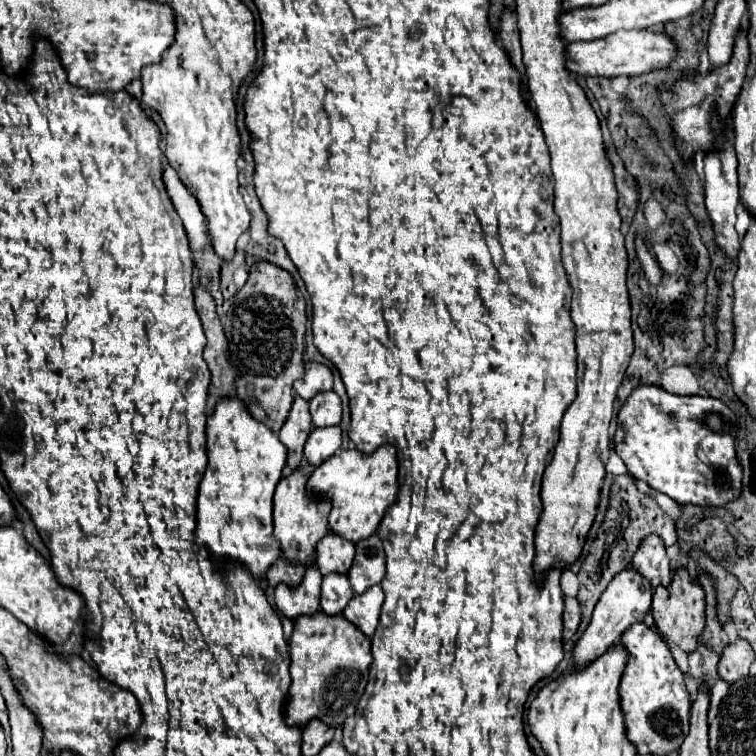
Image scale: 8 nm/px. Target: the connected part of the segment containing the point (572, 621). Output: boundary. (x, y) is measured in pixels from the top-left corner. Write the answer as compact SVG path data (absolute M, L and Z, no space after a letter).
M566 597L566 607L564 607L564 631L562 631L562 637L564 639L570 639L578 625L580 625L580 605L578 605L578 599L576 597Z

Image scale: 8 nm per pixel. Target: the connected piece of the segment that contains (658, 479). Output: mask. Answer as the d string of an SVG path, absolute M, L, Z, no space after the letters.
M640 387L638 391L634 391L634 395L630 395L630 399L626 401L626 407L622 407L622 411L616 417L616 433L614 433L614 447L616 453L620 455L620 459L626 463L630 475L634 479L646 481L652 489L666 493L668 497L672 497L678 503L692 503L692 505L714 505L714 507L722 507L730 501L736 501L742 495L742 467L736 459L736 451L734 451L734 433L736 433L736 415L732 413L732 409L728 409L720 399L714 397L700 397L700 395L692 395L692 397L680 397L680 395L672 395L668 391L664 391L662 387Z

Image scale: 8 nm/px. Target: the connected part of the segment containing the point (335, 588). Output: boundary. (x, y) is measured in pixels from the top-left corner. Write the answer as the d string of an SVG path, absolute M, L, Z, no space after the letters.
M330 573L322 579L320 609L328 615L338 615L344 611L346 603L354 597L350 581L342 573Z

